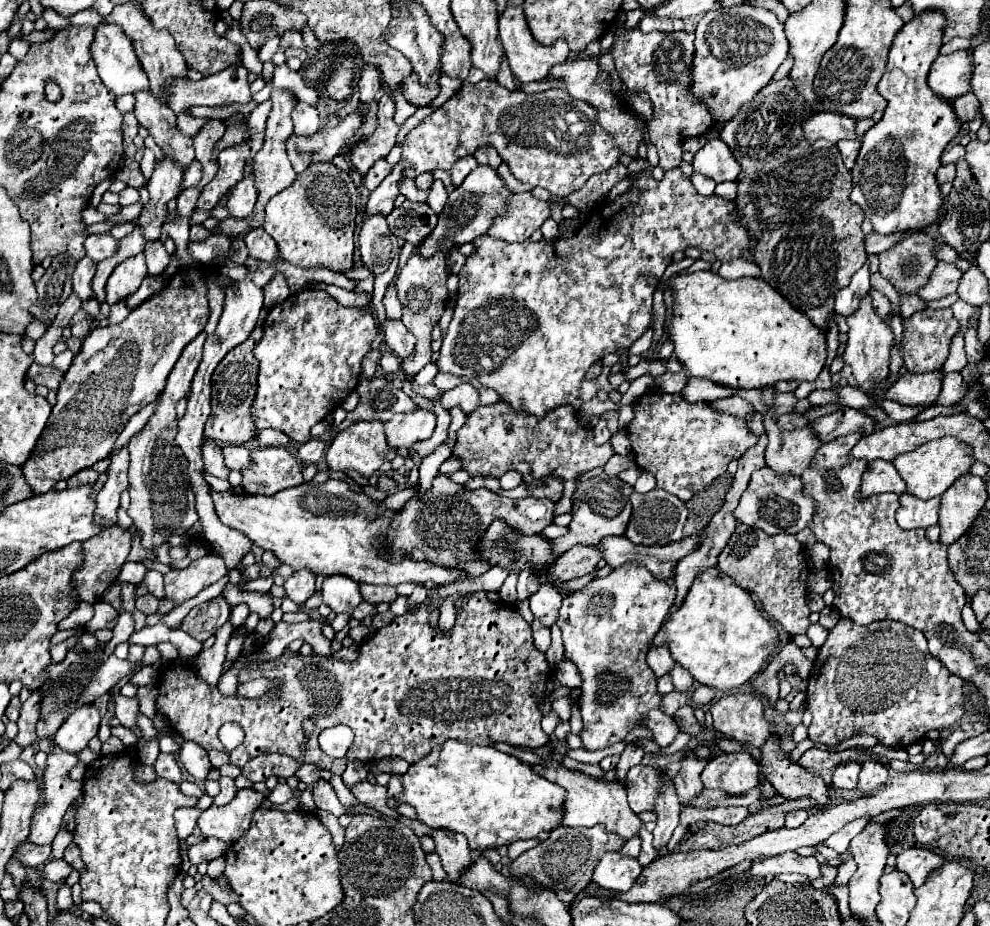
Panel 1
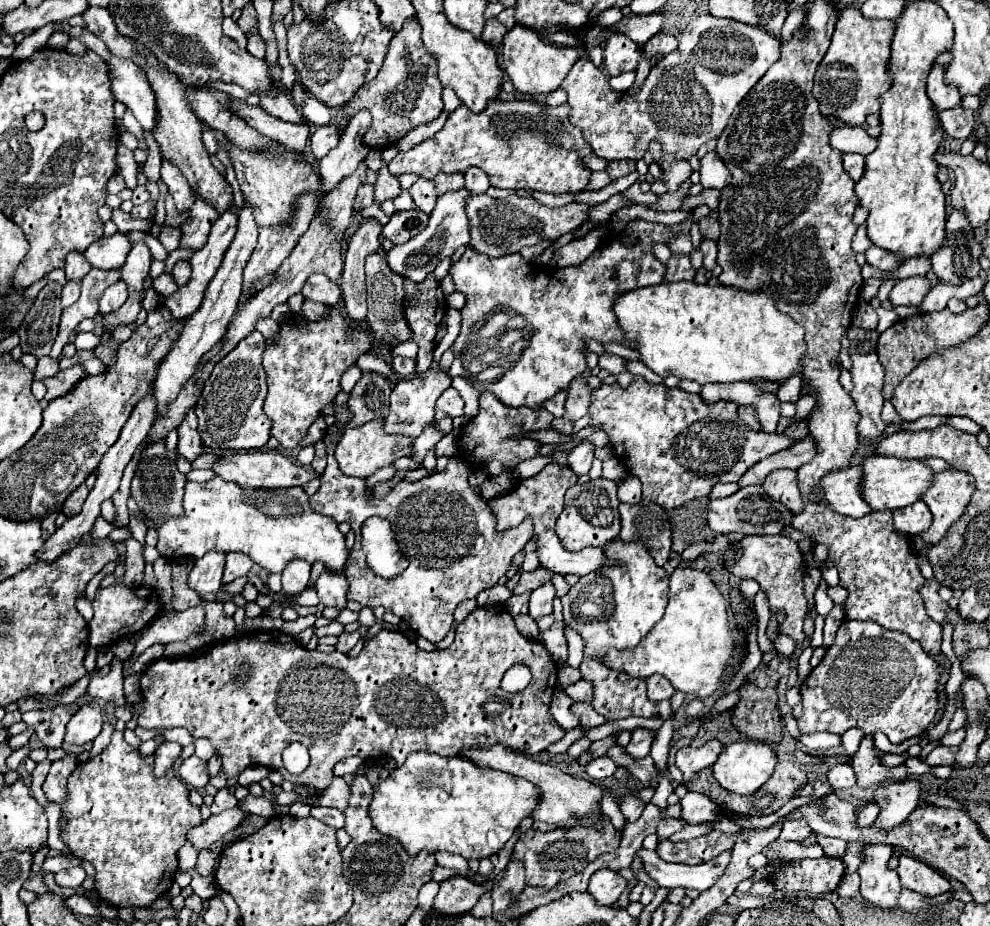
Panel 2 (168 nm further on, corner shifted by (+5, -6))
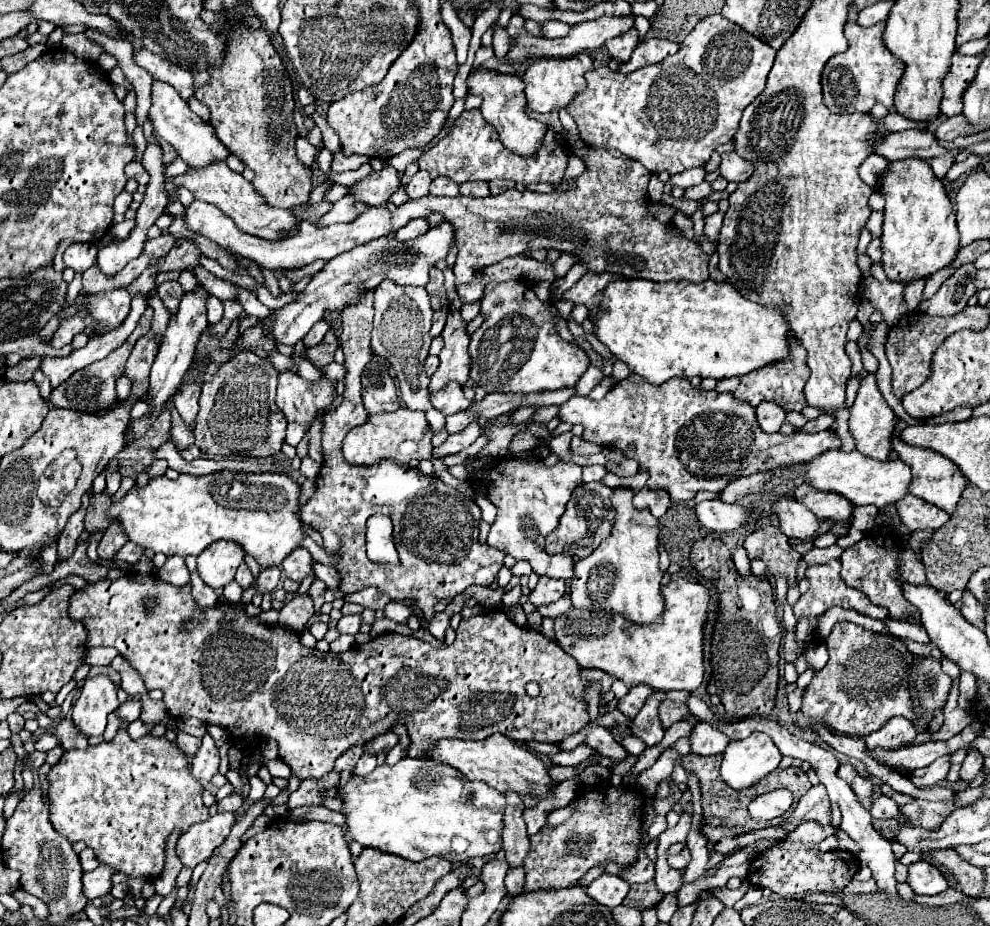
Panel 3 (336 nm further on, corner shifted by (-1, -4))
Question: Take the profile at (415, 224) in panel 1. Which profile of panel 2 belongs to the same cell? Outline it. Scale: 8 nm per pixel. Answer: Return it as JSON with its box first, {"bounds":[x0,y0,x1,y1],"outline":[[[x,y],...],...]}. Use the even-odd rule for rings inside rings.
{"bounds":[382,209,428,245],"outline":[[[420,209],[414,211],[396,211],[390,221],[382,229],[382,239],[390,239],[394,245],[400,245],[418,233],[424,231],[428,225],[428,215],[420,213]]]}

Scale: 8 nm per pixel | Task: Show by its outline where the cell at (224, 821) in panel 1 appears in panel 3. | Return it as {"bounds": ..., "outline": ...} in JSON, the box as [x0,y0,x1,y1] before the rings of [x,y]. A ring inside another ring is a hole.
{"bounds":[176,813,234,869],"outline":[[[218,813],[208,821],[192,825],[186,833],[182,833],[176,851],[184,867],[194,869],[198,863],[206,861],[212,855],[212,851],[224,843],[234,821],[234,813]]]}

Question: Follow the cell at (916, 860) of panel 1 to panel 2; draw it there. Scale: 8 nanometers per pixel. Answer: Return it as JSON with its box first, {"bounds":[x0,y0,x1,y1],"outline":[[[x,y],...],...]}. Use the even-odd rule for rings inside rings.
{"bounds":[896,855,950,897],"outline":[[[908,855],[900,857],[896,873],[900,877],[902,887],[922,893],[922,895],[936,897],[950,889],[950,881],[944,875],[940,875],[932,867],[924,865],[922,861],[916,861],[914,857],[908,857]]]}

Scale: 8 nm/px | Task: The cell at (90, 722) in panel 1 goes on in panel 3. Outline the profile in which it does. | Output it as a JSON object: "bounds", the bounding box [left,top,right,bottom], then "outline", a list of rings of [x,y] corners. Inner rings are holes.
{"bounds":[72,675,118,737],"outline":[[[106,675],[86,677],[80,697],[72,707],[72,719],[86,737],[102,735],[108,713],[118,709],[118,687]]]}

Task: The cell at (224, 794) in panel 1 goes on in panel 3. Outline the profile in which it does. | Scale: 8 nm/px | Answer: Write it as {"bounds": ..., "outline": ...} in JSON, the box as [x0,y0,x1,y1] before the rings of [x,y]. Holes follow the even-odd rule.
{"bounds":[218,793,244,813],"outline":[[[232,793],[232,795],[228,795],[228,797],[218,801],[218,811],[232,811],[232,813],[236,813],[242,807],[242,803],[244,803],[244,799],[238,793]]]}

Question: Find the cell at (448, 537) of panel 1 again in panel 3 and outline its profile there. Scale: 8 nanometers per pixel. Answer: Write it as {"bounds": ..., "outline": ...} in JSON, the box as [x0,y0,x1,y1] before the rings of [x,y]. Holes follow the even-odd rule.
{"bounds":[300,291,504,621],"outline":[[[368,291],[358,305],[350,305],[342,311],[342,333],[340,333],[340,347],[344,351],[344,367],[346,367],[346,379],[344,379],[344,395],[342,403],[334,409],[328,409],[326,415],[322,417],[322,467],[316,475],[316,491],[308,499],[308,503],[300,509],[300,519],[308,523],[312,529],[316,529],[322,539],[324,539],[324,551],[330,555],[336,555],[338,561],[334,567],[340,573],[340,591],[344,595],[356,593],[364,587],[378,587],[382,593],[390,595],[392,601],[404,601],[404,599],[414,599],[414,607],[418,607],[428,621],[434,615],[434,607],[440,601],[452,601],[456,595],[460,595],[466,587],[470,585],[484,585],[488,587],[500,567],[502,567],[502,557],[504,551],[498,551],[494,547],[488,547],[486,543],[478,541],[478,523],[480,523],[480,507],[466,499],[462,493],[458,493],[454,487],[444,485],[440,479],[428,477],[418,469],[412,469],[408,465],[400,463],[374,463],[374,467],[358,467],[346,463],[342,455],[342,439],[346,433],[362,423],[366,423],[368,415],[362,405],[362,385],[360,385],[360,375],[364,365],[372,359],[372,347],[370,347],[370,331],[372,331],[372,317],[374,317],[374,307],[372,307],[372,293]],[[382,511],[384,515],[390,515],[394,519],[394,541],[398,547],[398,557],[400,563],[390,567],[384,563],[372,563],[364,555],[364,543],[366,543],[366,519],[370,515],[376,515]]]}

